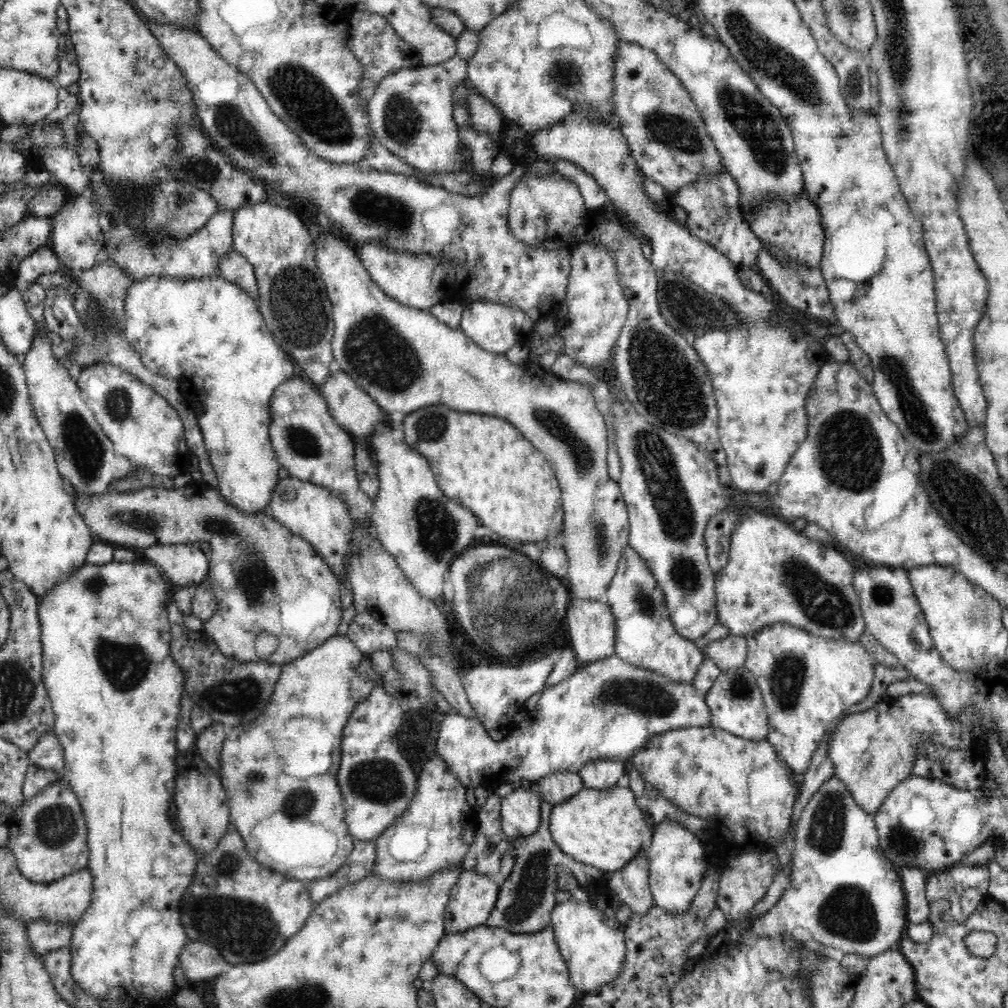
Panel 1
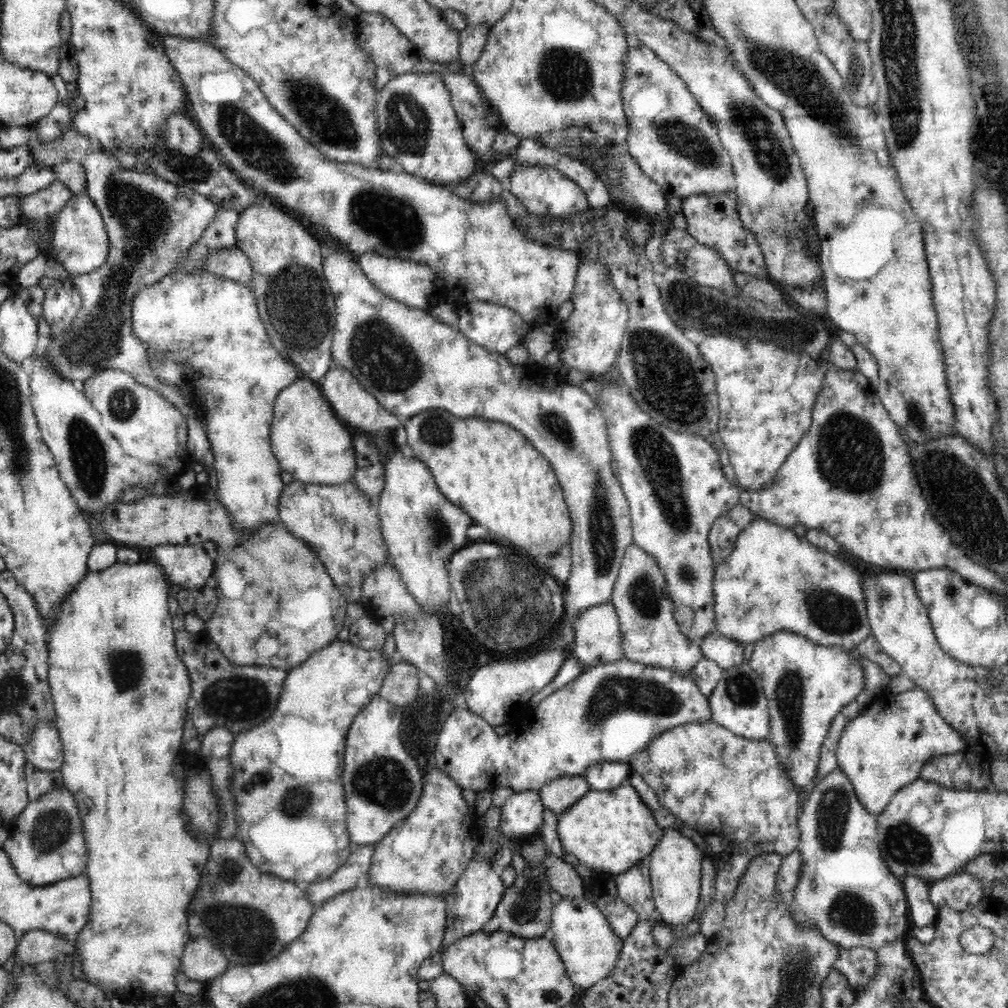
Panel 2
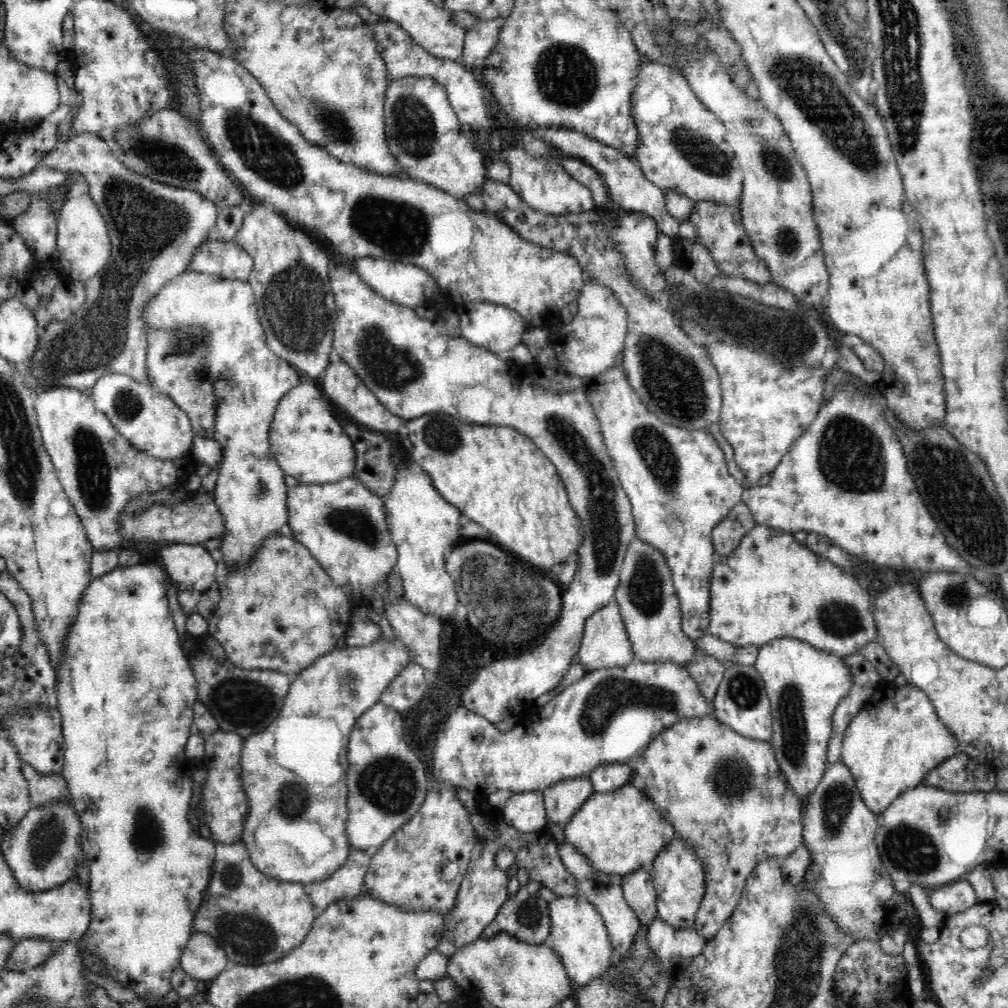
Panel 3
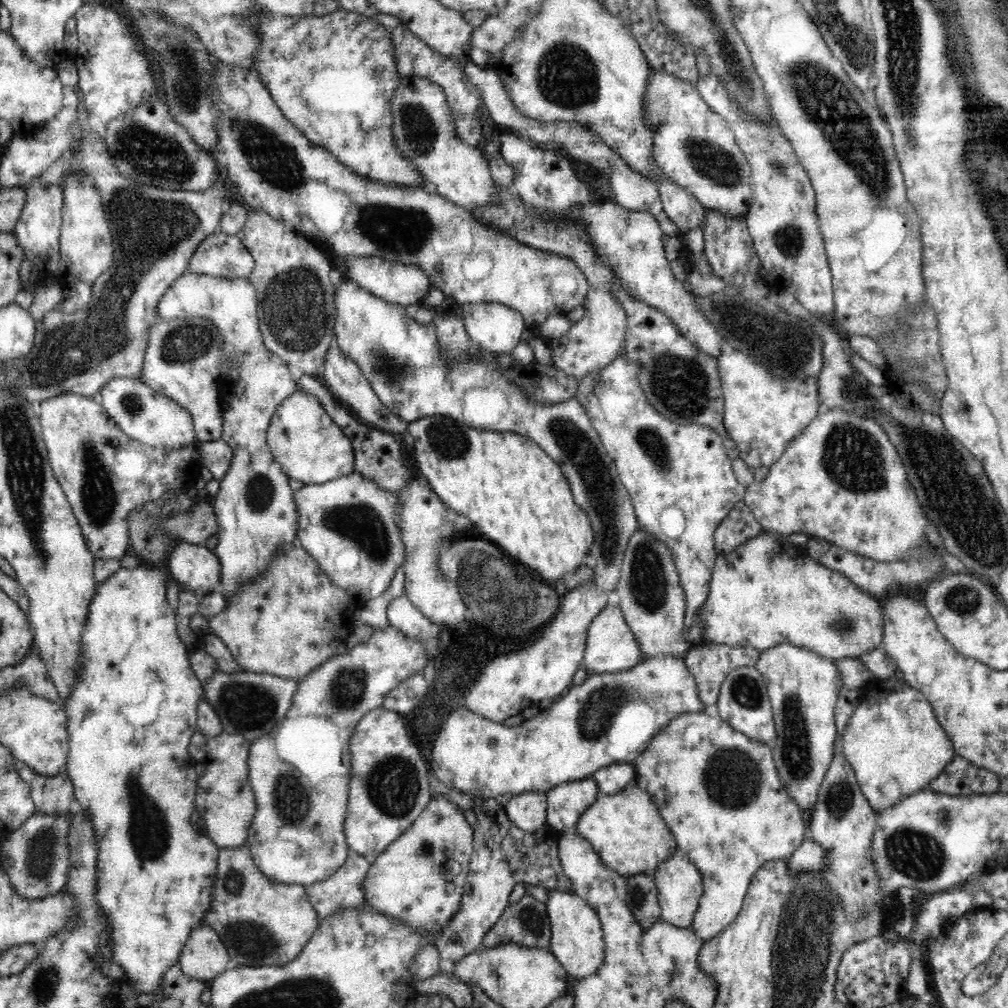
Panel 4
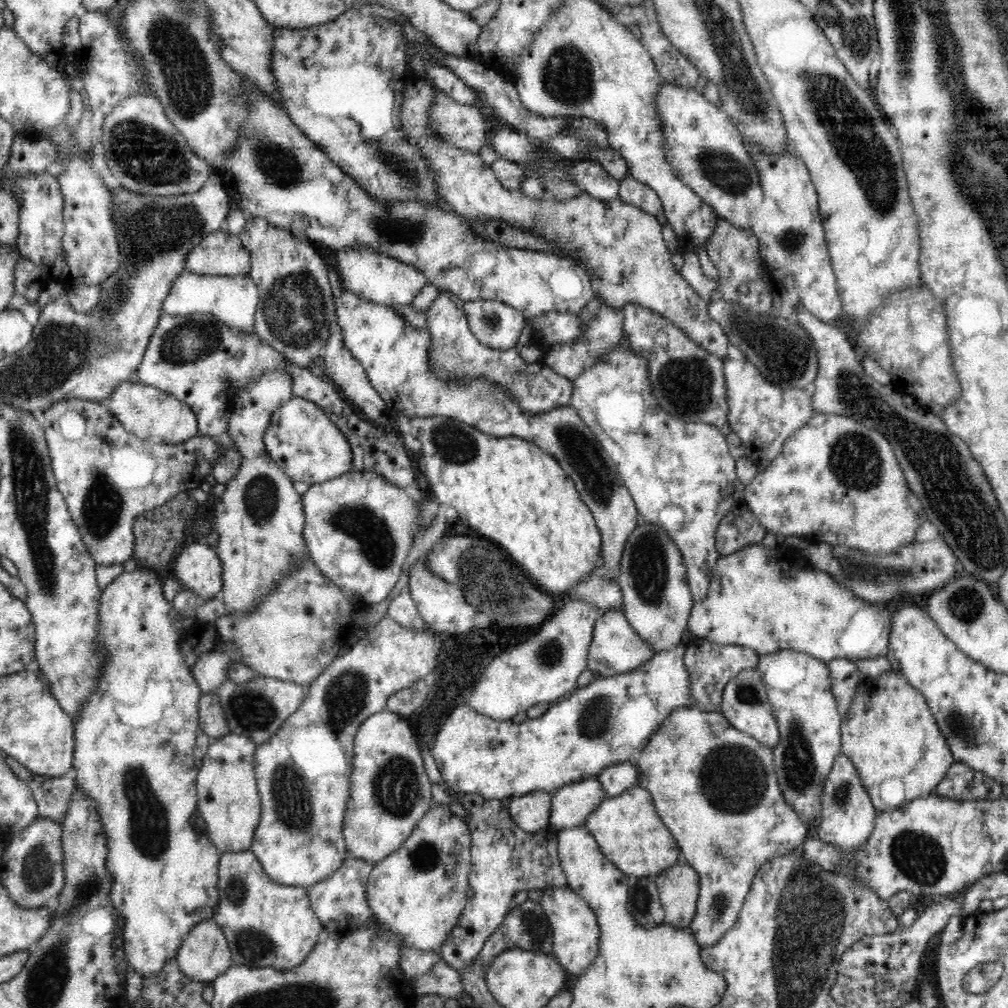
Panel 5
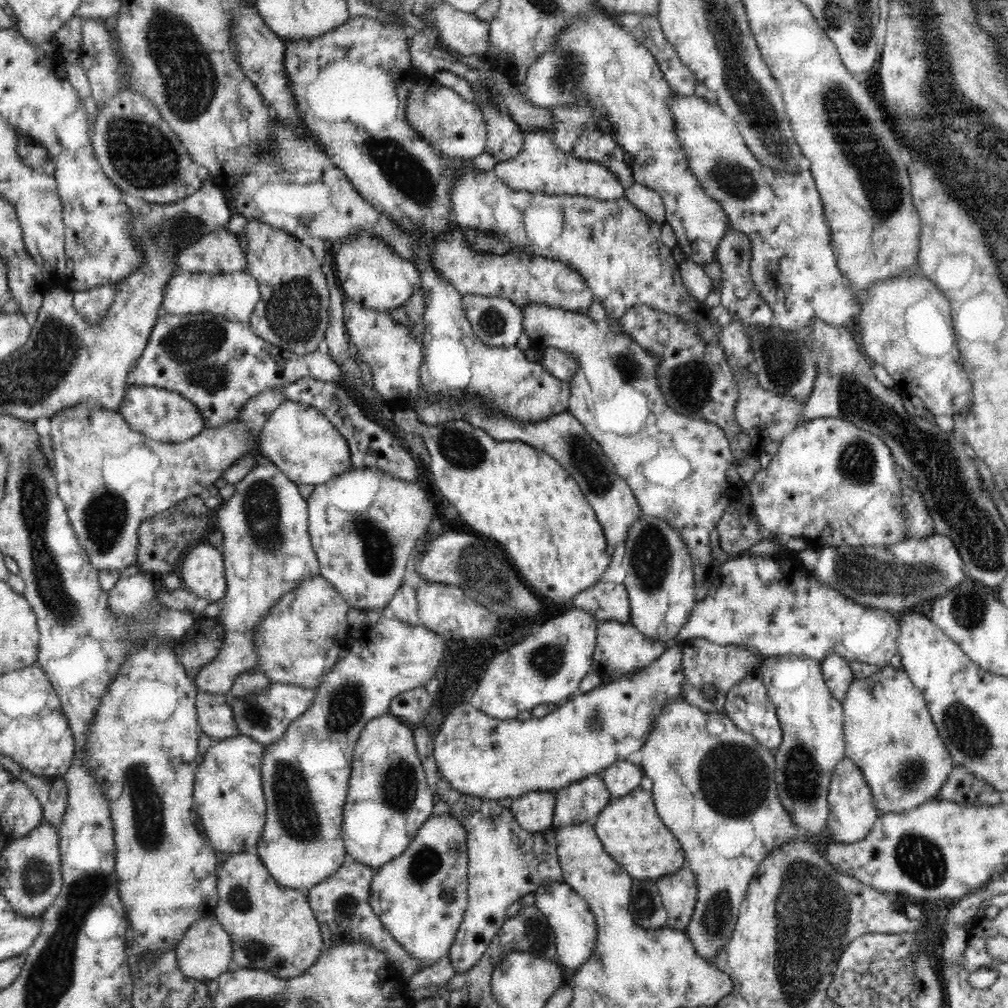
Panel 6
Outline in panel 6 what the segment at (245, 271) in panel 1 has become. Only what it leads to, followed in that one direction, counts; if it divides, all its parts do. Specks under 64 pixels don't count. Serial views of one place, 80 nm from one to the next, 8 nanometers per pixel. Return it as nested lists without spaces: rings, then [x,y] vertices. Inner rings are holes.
[[[218,228],[214,232],[210,232],[200,238],[198,242],[182,248],[176,252],[176,262],[174,262],[177,270],[196,273],[234,273],[246,271],[246,253],[239,242],[239,236],[232,234],[225,228]]]

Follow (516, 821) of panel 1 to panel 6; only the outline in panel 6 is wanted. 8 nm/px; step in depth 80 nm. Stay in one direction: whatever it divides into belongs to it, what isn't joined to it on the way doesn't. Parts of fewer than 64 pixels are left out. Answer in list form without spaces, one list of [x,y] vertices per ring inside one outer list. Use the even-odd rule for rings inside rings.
[[[532,791],[513,799],[509,808],[522,828],[540,832],[553,826],[555,792]]]

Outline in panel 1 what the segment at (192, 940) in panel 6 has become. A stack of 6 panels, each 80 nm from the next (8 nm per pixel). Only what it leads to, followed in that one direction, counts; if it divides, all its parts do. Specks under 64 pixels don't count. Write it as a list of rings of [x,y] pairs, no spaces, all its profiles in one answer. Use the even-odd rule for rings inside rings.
[[[189,941],[183,946],[179,963],[189,982],[214,978],[222,974],[226,960],[217,948],[206,942]]]

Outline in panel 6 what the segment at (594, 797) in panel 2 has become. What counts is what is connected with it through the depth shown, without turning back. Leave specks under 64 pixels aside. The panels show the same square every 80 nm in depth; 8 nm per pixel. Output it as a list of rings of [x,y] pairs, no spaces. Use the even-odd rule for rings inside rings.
[[[641,786],[620,798],[611,799],[591,822],[604,850],[633,879],[656,881],[661,876],[672,874],[686,866],[685,852],[658,814],[653,793]]]

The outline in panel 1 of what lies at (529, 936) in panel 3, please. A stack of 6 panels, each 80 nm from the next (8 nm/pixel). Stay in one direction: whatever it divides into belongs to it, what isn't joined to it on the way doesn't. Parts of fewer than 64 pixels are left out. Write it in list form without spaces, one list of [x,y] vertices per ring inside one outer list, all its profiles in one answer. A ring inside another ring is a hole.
[[[542,800],[542,820],[539,829],[530,836],[518,837],[511,843],[514,848],[515,861],[512,872],[499,885],[498,902],[486,926],[502,928],[514,934],[534,934],[551,926],[551,914],[556,906],[555,894],[558,890],[558,874],[567,870],[579,881],[580,886],[590,889],[597,881],[603,880],[603,872],[589,864],[578,862],[568,856],[554,842],[549,831],[549,814],[553,806]]]

